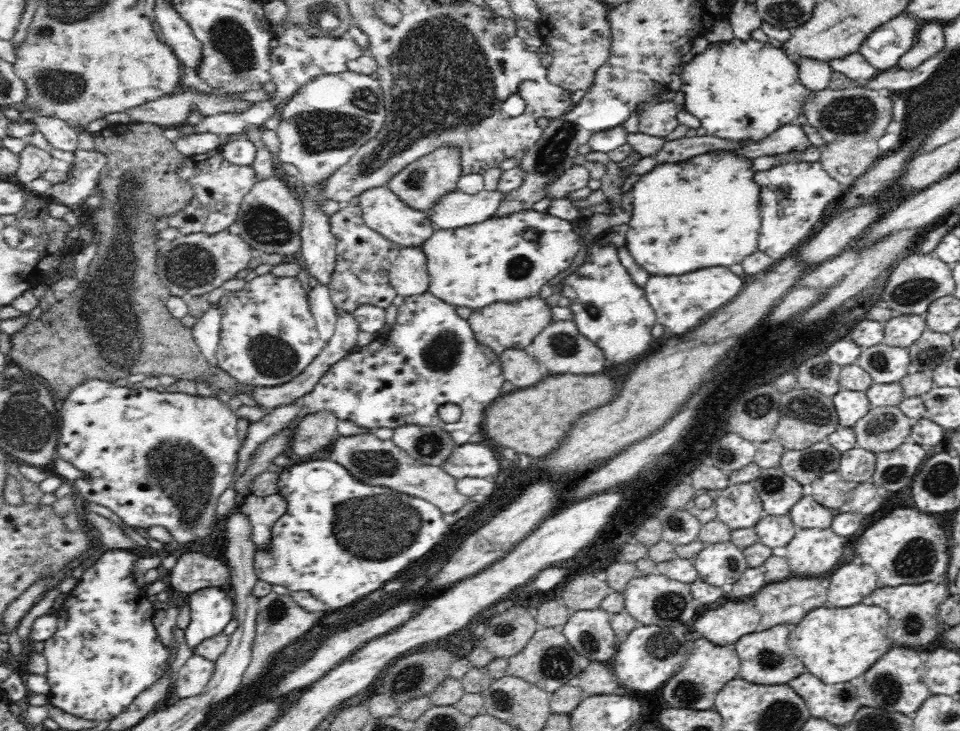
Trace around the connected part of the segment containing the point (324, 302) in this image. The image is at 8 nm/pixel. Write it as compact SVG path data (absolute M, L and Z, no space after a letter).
M317 284L313 287L308 293L308 305L310 313L316 321L316 329L320 334L320 339L327 343L330 336L334 334L338 318L337 309L331 300L328 286Z

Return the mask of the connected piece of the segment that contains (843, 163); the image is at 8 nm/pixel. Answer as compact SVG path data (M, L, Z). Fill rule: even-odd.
M828 86L815 91L804 104L804 116L829 145L820 149L820 164L847 188L882 157L878 140L893 120L892 100L891 96L882 96L866 86L845 89Z

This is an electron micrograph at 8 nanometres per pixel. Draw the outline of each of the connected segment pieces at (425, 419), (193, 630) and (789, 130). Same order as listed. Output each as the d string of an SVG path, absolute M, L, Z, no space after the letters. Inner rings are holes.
M430 293L413 294L405 297L404 302L397 306L397 317L392 329L385 336L375 338L370 344L360 346L350 351L344 358L335 362L322 378L316 383L314 390L298 398L288 406L271 409L270 414L260 420L249 424L248 436L242 442L239 468L237 476L242 474L252 458L255 446L263 443L267 438L289 423L294 417L328 409L334 411L341 420L350 420L356 426L368 429L391 428L409 424L418 426L438 426L450 432L454 441L463 445L470 442L474 434L482 434L482 422L486 416L488 406L502 396L500 388L504 384L504 375L497 355L492 347L480 343L474 335L472 325L466 318L456 312L456 305L444 301ZM443 404L456 404L462 413L457 422L444 422L438 415Z
M216 586L198 589L190 604L190 623L184 629L184 644L190 652L202 644L203 640L222 633L231 621L235 604L224 591Z
M789 123L769 134L768 138L764 138L764 141L760 144L738 147L729 150L728 153L753 159L764 155L771 156L771 154L784 154L786 152L806 152L812 146L814 144L810 142L810 138L806 136L806 132L802 130L801 126L797 123Z

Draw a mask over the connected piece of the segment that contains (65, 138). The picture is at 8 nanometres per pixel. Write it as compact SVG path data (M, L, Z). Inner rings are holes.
M34 115L33 120L37 131L43 134L48 142L56 149L70 151L78 147L77 130L64 120Z

